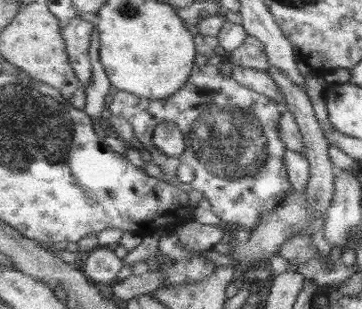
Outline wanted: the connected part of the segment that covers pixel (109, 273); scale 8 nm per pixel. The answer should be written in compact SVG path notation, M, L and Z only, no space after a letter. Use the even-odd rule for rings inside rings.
M98 246L91 252L83 255L85 263L85 275L95 285L112 285L117 279L116 276L122 270L122 258L116 256L113 247Z

